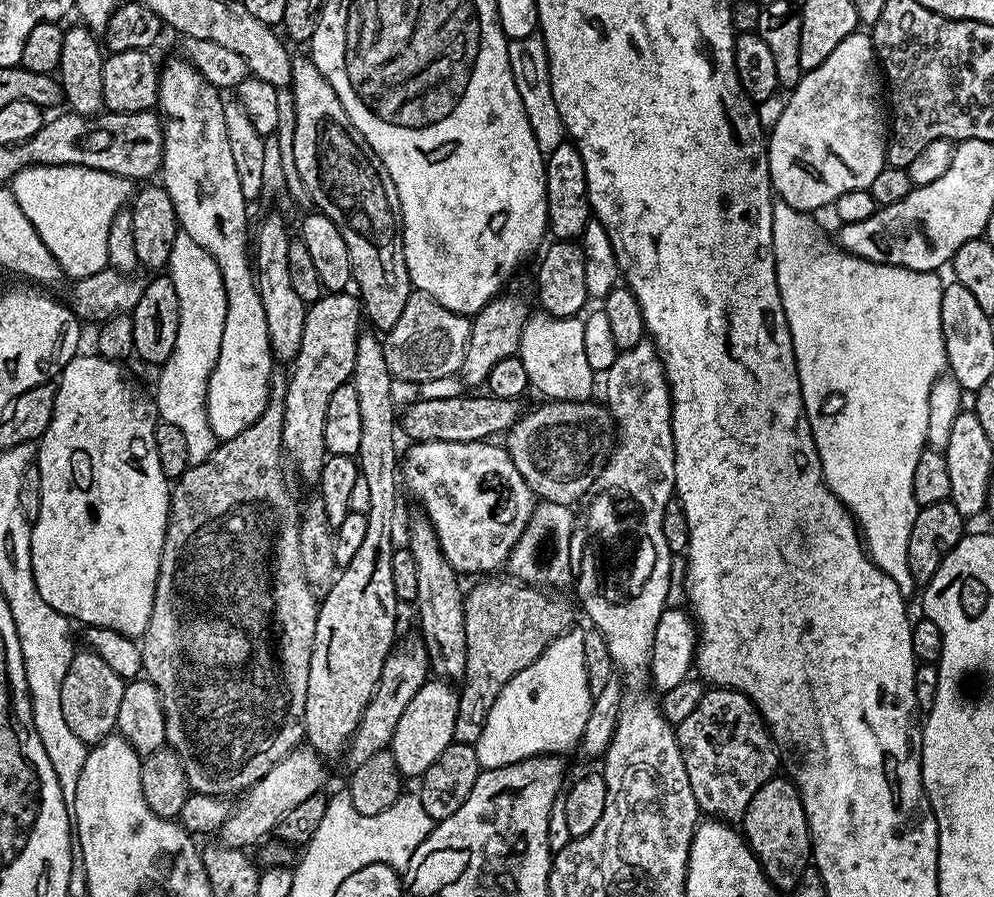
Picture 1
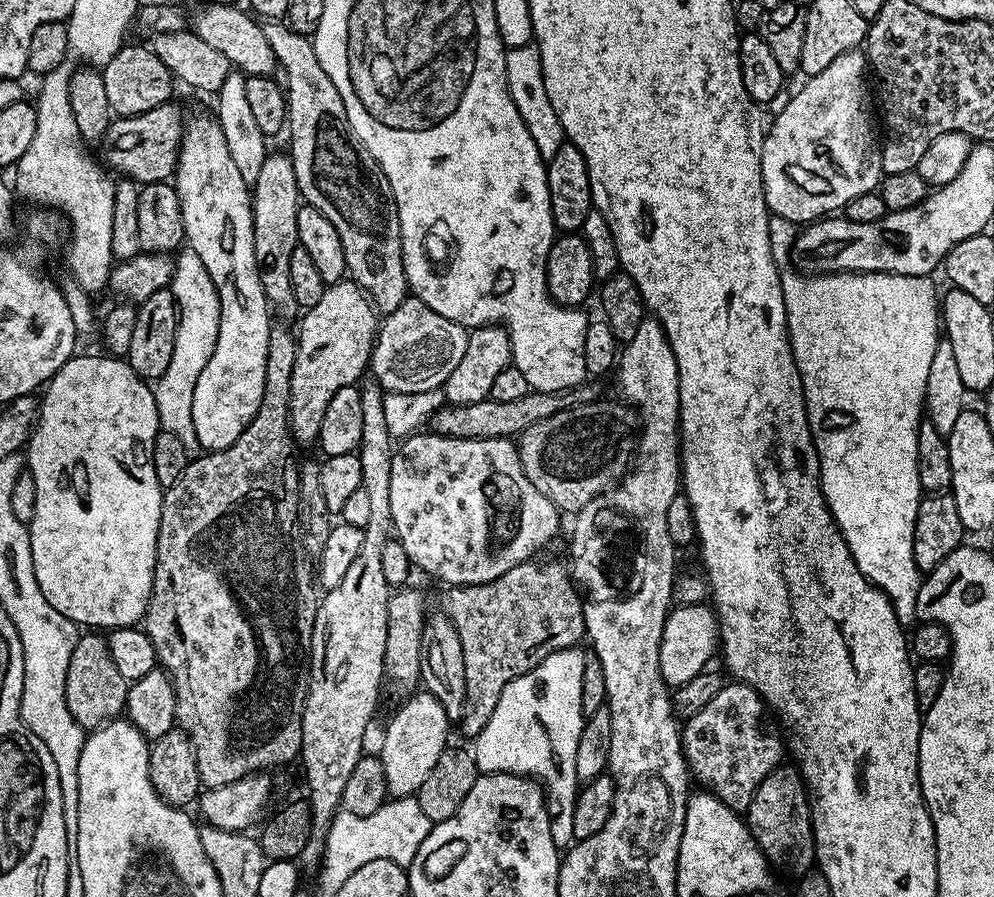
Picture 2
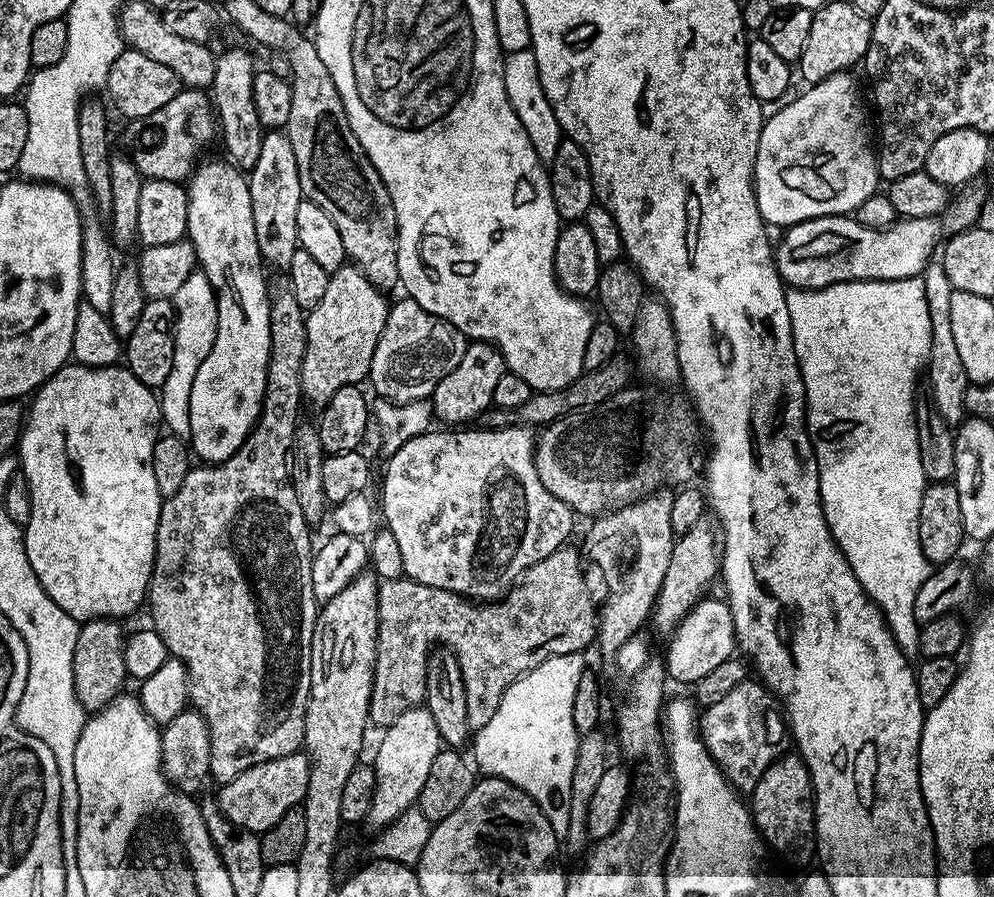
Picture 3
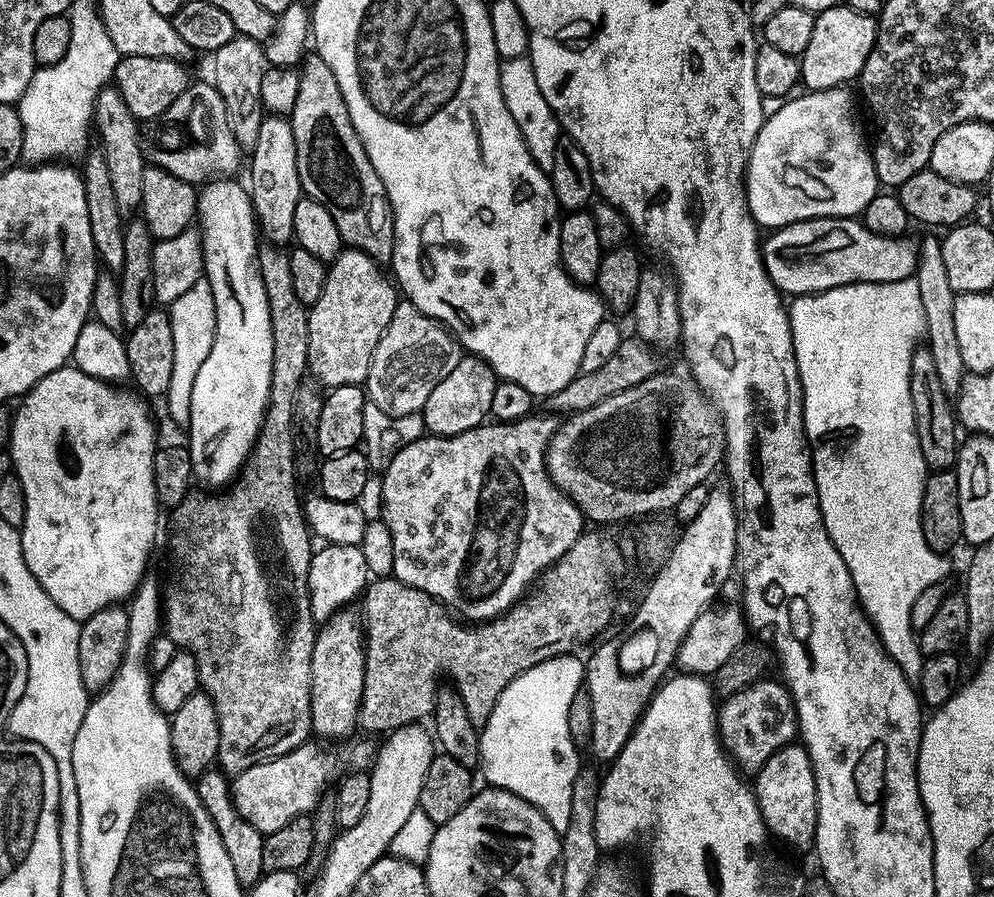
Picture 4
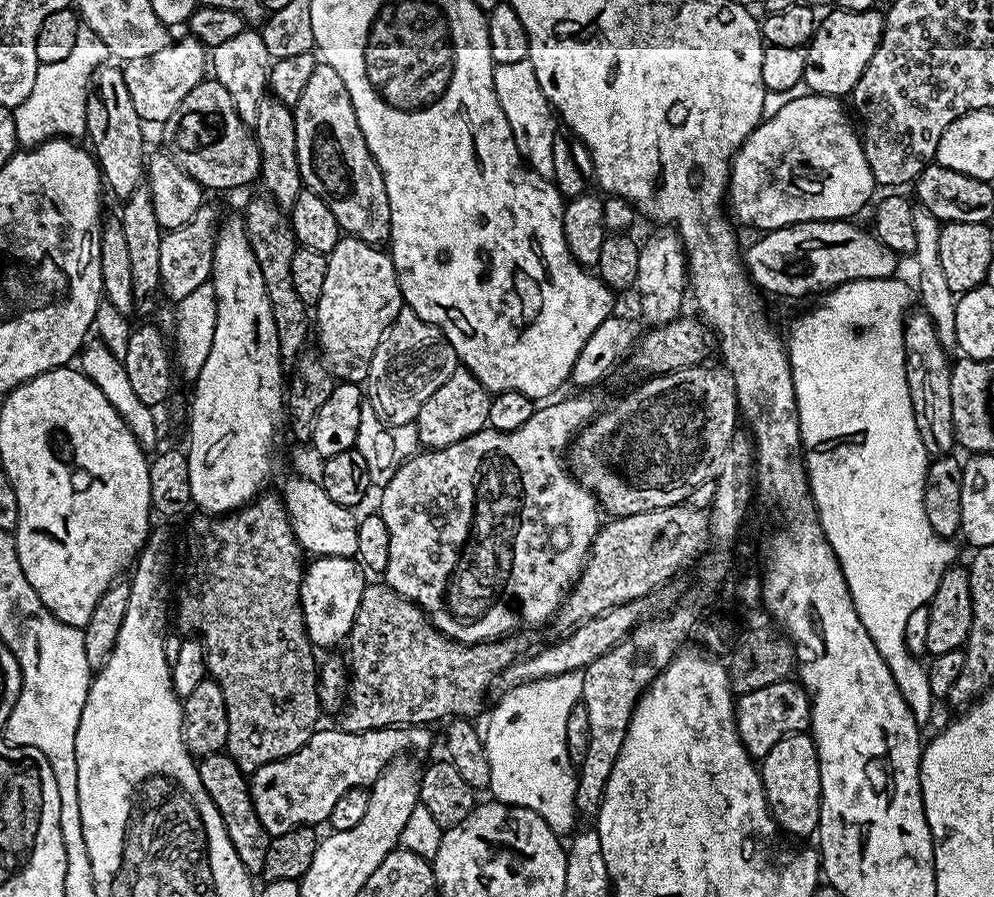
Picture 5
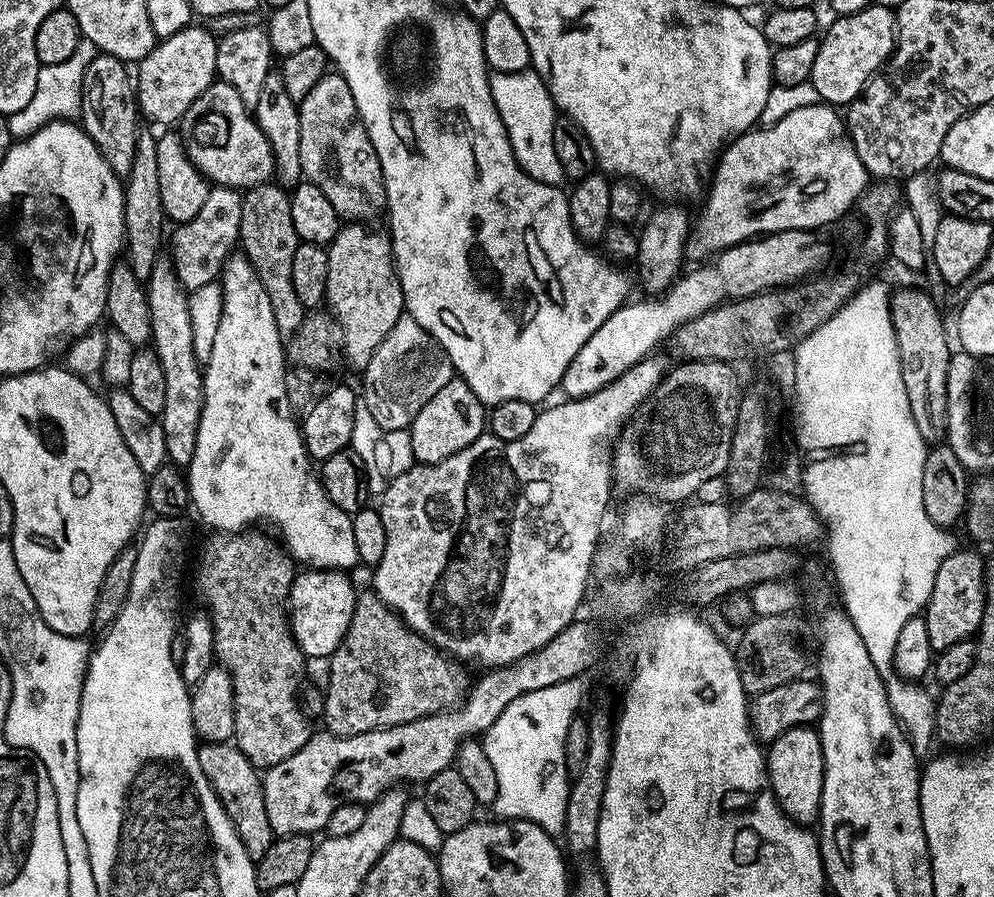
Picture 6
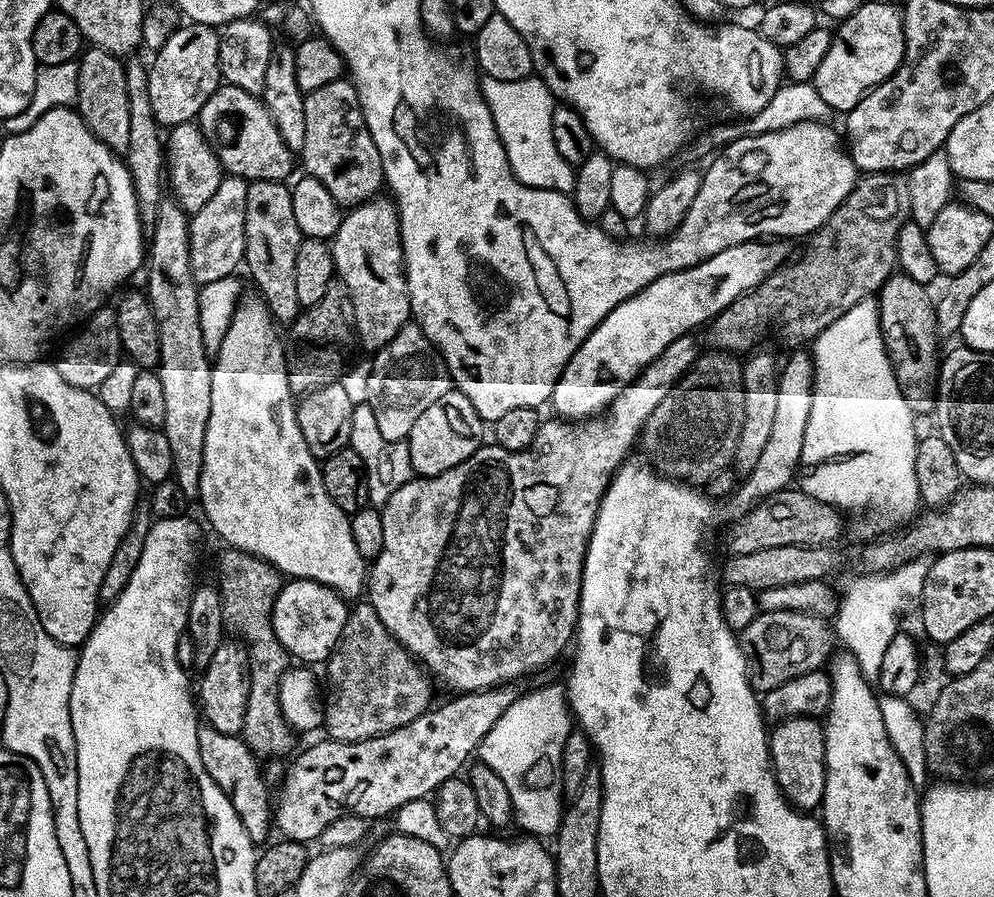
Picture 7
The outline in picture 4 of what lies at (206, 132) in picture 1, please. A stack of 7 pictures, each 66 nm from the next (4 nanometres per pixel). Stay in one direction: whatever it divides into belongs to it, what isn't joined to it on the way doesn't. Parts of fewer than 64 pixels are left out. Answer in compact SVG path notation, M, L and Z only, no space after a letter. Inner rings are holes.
M221 178L218 180L209 180L207 184L199 189L198 199L196 201L196 211L198 213L198 231L202 238L204 247L204 276L207 279L210 290L214 294L214 314L216 315L216 329L214 330L214 346L210 346L210 355L207 356L206 362L202 362L202 370L198 370L191 377L192 380L192 397L186 400L186 420L188 416L188 440L186 447L190 458L192 459L192 474L197 481L204 484L228 484L240 475L248 456L252 453L252 448L256 440L260 437L260 427L264 422L264 415L268 410L268 399L270 398L270 376L274 366L274 334L270 330L270 306L266 298L266 286L262 286L262 274L256 261L258 243L258 225L256 223L256 214L252 211L252 198L247 187L244 188L239 184L236 178Z

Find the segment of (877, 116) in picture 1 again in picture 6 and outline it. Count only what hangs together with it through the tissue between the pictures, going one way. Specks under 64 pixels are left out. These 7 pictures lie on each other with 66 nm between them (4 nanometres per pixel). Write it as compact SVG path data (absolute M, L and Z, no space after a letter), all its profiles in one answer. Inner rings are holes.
M823 102L802 106L802 110L786 114L782 122L769 128L760 126L743 132L727 145L711 173L712 185L709 188L707 185L703 197L704 209L691 225L688 243L684 245L685 261L707 261L744 240L759 238L770 232L803 228L820 230L823 224L843 221L857 207L870 177L866 166L862 166L862 158L858 158L858 150L852 145L845 117L836 112L839 111L833 105Z

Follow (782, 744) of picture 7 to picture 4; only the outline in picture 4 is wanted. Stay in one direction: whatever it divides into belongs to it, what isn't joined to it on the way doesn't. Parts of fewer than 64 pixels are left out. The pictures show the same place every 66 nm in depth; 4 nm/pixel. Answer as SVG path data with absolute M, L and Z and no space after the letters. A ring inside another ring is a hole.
M793 742L770 754L766 766L762 766L762 770L755 773L754 791L764 824L777 841L780 839L782 843L789 844L800 852L806 851L807 848L809 851L815 845L818 826L818 790L814 782L810 754L803 743Z

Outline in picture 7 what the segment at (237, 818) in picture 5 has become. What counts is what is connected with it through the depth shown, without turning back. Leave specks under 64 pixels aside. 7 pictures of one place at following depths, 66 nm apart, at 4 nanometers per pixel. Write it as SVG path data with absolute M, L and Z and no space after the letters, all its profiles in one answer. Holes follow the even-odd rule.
M205 723L198 727L198 746L206 774L210 774L222 794L230 798L230 806L234 806L234 814L242 818L242 826L246 834L250 834L253 844L263 845L269 839L267 836L274 832L274 796L268 793L270 784L256 753L250 750L248 743L240 736L222 734L222 730L216 730L214 726Z

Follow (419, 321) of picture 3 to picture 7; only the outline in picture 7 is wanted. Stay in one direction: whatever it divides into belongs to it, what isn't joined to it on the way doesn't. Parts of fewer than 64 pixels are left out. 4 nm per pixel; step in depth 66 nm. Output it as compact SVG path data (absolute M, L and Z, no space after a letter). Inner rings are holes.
M415 322L405 324L394 338L371 357L368 369L368 399L370 410L374 410L374 419L378 421L378 430L387 440L407 441L410 426L414 418L431 406L437 398L442 398L453 387L448 367L430 338Z

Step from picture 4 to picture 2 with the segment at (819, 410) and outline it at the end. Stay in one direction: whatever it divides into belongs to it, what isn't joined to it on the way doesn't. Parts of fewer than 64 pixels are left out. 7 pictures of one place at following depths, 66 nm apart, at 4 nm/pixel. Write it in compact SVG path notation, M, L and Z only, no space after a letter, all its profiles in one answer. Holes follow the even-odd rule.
M788 266L788 269L785 267L780 273L790 350L794 354L804 383L804 406L808 410L808 425L820 459L820 489L858 570L862 570L866 579L892 599L896 616L905 626L915 625L918 620L916 590L921 571L914 562L914 526L922 499L922 489L918 482L918 430L922 423L922 413L925 411L924 395L926 378L930 378L930 362L934 362L934 350L942 338L942 304L938 299L938 292L936 296L935 286L930 281L928 276L907 276L893 272L830 272L807 276L792 266Z

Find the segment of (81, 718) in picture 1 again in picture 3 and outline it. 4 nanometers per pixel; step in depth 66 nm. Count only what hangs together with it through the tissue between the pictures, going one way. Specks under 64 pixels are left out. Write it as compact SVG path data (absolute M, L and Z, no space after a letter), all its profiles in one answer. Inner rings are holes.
M103 616L80 624L78 642L74 646L74 694L85 713L95 714L114 702L125 691L124 680L129 679L124 661L126 628L116 618Z

